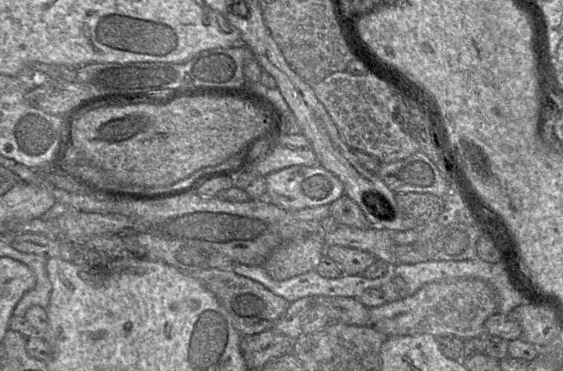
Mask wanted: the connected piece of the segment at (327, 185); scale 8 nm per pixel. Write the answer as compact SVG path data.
M317 164L313 167L292 165L265 176L266 199L287 211L329 205L345 194L343 183L330 171Z

